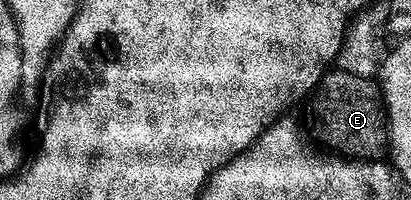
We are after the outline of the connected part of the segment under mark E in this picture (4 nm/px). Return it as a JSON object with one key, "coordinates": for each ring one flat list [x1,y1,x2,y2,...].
{"coordinates":[[335,67,333,70,327,71,322,77,322,81,318,83,317,88,312,93,312,101,314,100,314,124,318,127,318,136,326,144,331,144,335,153,341,154,347,158,355,160,382,160,387,155,390,146,390,125,386,115,386,102,382,98,381,87,371,77,361,76,360,74,348,74,343,68]]}

